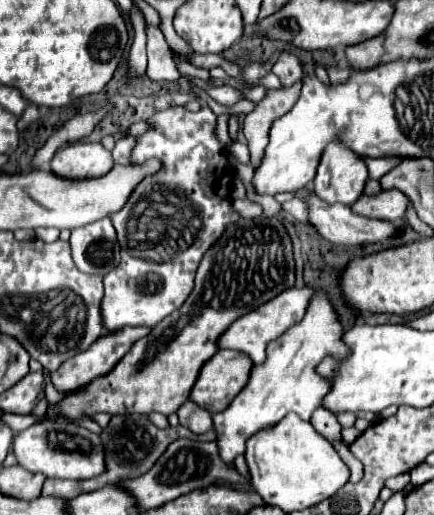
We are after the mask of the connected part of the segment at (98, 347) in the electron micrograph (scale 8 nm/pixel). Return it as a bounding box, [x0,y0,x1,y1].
[50,326,150,394]

